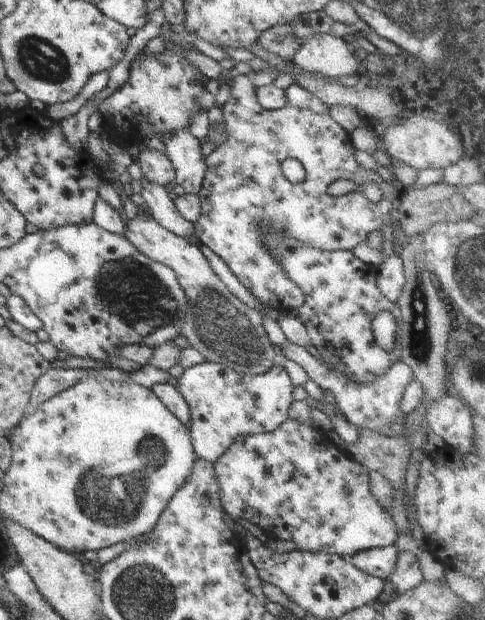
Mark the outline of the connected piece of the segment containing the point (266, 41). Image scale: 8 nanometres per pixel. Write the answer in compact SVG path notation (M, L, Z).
M278 24L267 29L258 38L258 44L274 55L280 55L288 62L293 61L294 54L301 46L300 39L289 24Z

